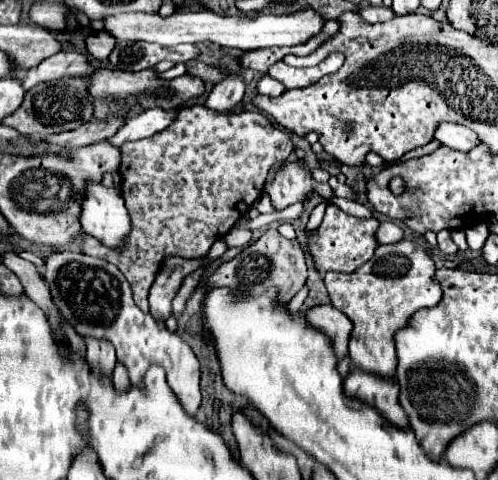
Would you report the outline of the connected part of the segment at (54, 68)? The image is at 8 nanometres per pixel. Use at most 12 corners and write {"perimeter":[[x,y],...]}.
{"perimeter":[[60,51],[22,79],[24,89],[92,73],[88,59]]}

